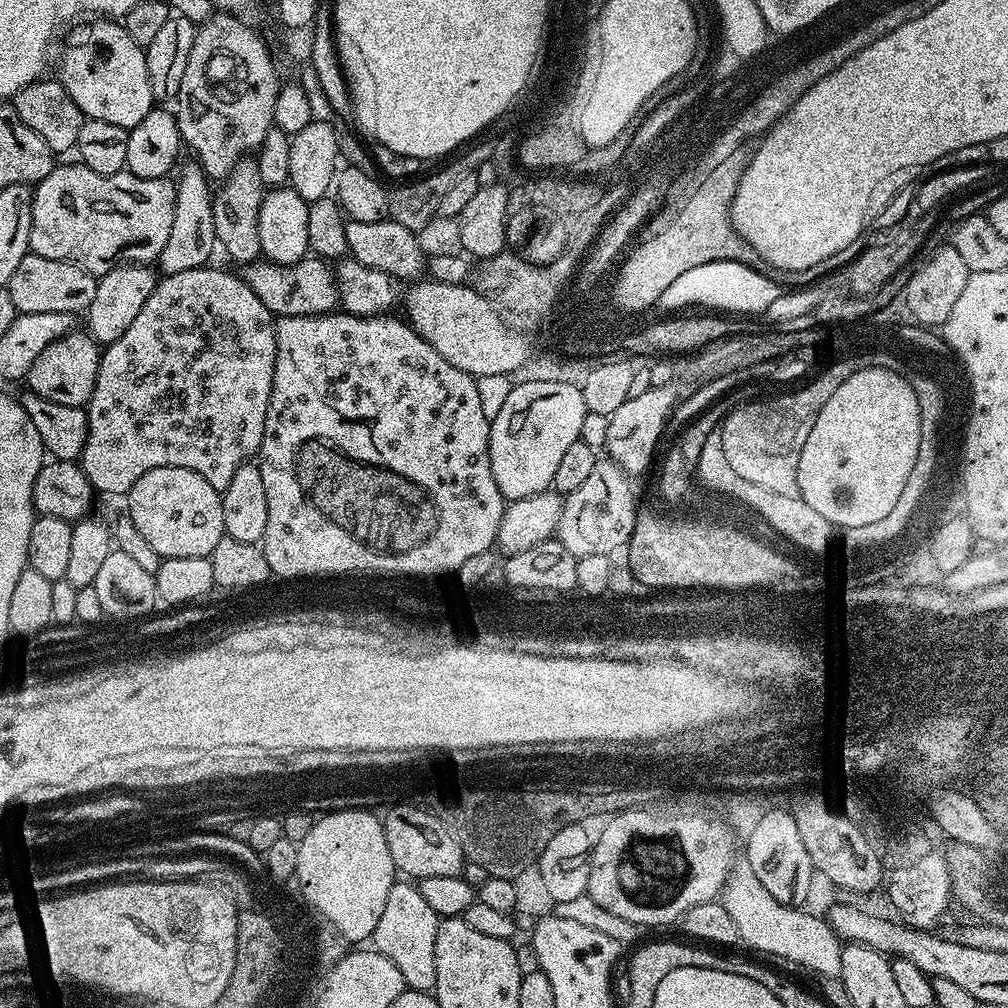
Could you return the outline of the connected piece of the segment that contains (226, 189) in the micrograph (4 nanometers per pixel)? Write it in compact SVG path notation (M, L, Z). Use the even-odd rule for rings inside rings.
M245 158L236 163L234 170L230 170L225 180L219 181L212 197L216 243L221 249L224 247L225 254L237 266L251 264L252 261L261 259L258 210L262 210L265 191L262 174L258 174L255 159Z

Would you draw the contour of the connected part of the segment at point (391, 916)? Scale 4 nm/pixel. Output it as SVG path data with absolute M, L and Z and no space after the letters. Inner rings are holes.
M397 882L392 885L382 918L370 937L375 951L381 952L402 974L405 985L414 992L432 992L438 978L438 966L434 962L434 944L438 938L441 917L430 910L426 898L422 898L419 887L412 882Z

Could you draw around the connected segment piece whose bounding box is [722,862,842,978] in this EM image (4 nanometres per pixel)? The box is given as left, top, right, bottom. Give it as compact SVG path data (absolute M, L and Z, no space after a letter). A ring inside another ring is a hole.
M740 862L732 869L722 893L722 903L726 914L734 918L738 926L740 940L748 943L756 952L769 952L780 960L801 964L821 978L836 978L841 975L842 941L828 924L827 919L811 916L803 907L783 904L758 882L754 870L747 863Z

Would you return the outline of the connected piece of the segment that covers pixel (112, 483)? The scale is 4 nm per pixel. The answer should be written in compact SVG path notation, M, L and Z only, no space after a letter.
M205 266L182 273L161 275L154 286L154 294L146 298L142 311L130 322L126 334L118 338L118 342L107 345L101 351L98 378L94 382L92 397L88 399L86 411L88 413L88 433L86 446L82 450L78 461L80 469L86 474L93 489L97 493L105 492L108 496L123 497L132 489L134 482L142 478L144 472L149 472L162 466L174 466L194 470L194 474L202 474L214 490L223 494L226 486L230 486L230 478L234 478L234 470L238 466L249 463L259 453L262 446L262 434L266 430L266 410L270 406L270 390L274 386L274 358L276 357L276 320L266 306L262 306L258 294L246 286L241 275L223 272L220 268Z

